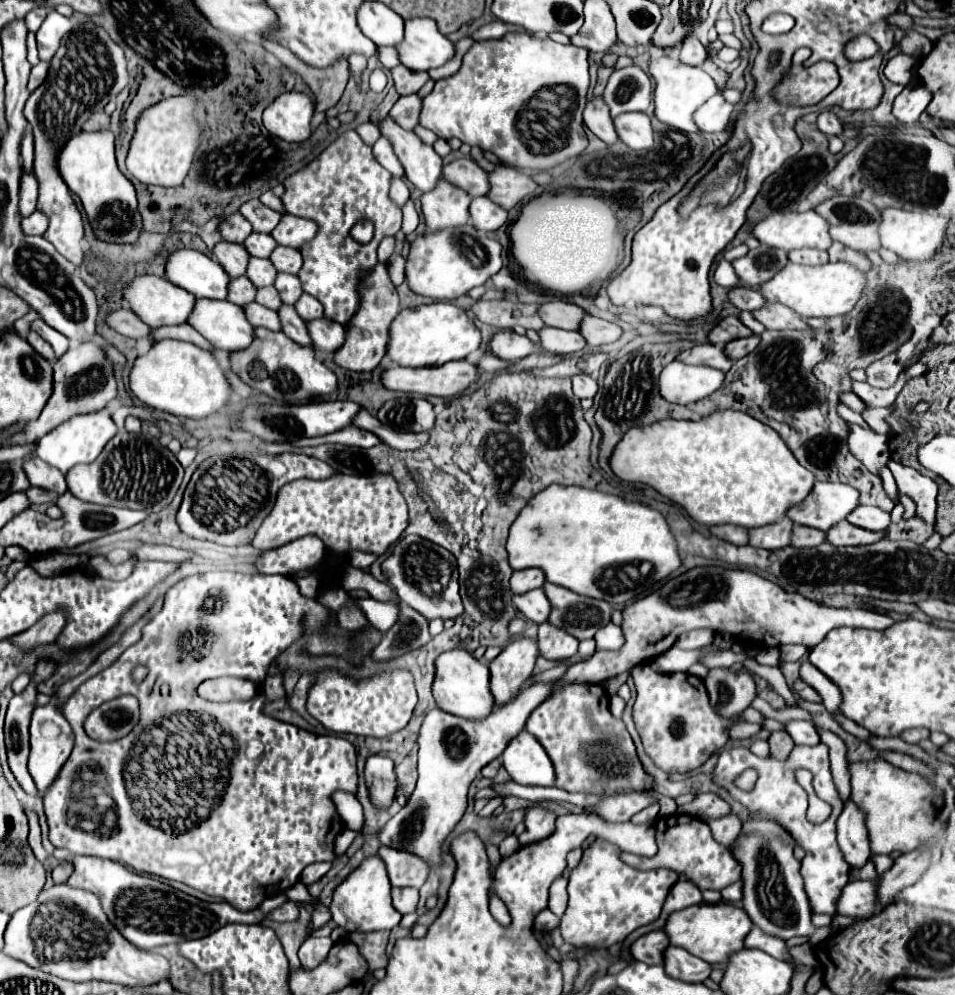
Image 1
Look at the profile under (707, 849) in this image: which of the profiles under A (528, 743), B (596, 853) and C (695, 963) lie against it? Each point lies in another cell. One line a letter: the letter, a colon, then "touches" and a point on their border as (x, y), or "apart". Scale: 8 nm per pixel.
A: apart
B: touches (646, 869)
C: apart

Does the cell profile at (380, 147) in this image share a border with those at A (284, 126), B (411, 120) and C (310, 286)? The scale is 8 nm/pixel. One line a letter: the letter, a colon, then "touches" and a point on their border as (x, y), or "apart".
A: apart
B: apart
C: touches (380, 163)

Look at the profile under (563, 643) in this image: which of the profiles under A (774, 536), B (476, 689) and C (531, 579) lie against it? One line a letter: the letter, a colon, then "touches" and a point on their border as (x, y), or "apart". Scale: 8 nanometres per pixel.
A: apart
B: apart
C: apart

